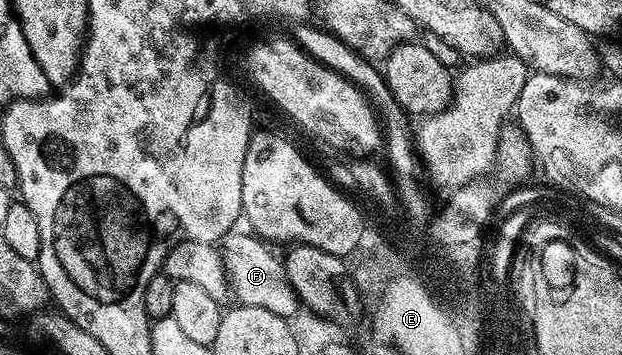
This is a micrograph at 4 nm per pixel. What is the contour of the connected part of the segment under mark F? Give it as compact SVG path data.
M255 234L224 236L219 248L224 267L228 270L230 291L235 302L245 307L266 309L270 313L278 313L278 317L291 320L296 310L301 310L300 298L294 293L290 281L286 277L283 258L271 251L269 244Z

